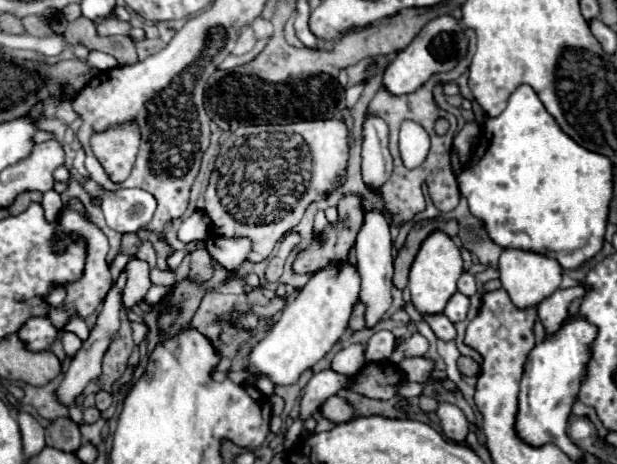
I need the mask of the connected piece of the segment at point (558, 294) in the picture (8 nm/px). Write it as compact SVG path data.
M559 288L551 296L547 296L545 300L539 302L539 306L537 306L539 320L543 322L547 336L553 334L555 330L559 330L561 322L567 318L569 304L581 296L583 296L583 292L579 288Z

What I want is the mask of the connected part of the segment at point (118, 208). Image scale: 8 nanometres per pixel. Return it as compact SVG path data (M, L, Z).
M89 178L83 188L89 196L95 196L101 200L101 210L105 214L109 228L121 234L139 232L139 228L151 220L157 206L155 198L139 188L107 192L95 186L95 182L91 182Z

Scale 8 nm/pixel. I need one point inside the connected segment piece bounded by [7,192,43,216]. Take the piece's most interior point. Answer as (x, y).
(22, 203)

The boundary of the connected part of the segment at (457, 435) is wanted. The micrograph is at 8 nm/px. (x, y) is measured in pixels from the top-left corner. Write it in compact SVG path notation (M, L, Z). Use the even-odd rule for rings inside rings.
M447 402L437 404L437 414L441 418L443 434L453 442L463 444L469 434L469 422L467 422L465 414L455 404L447 404Z

